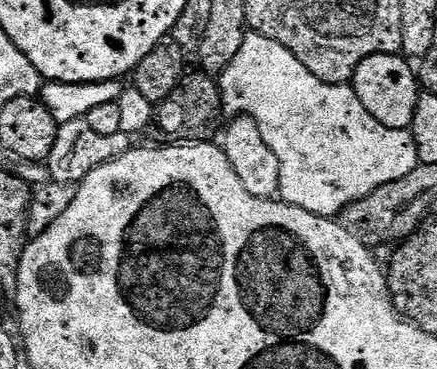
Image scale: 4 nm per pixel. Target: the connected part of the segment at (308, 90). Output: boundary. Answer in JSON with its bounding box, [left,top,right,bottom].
[221,33,420,217]

